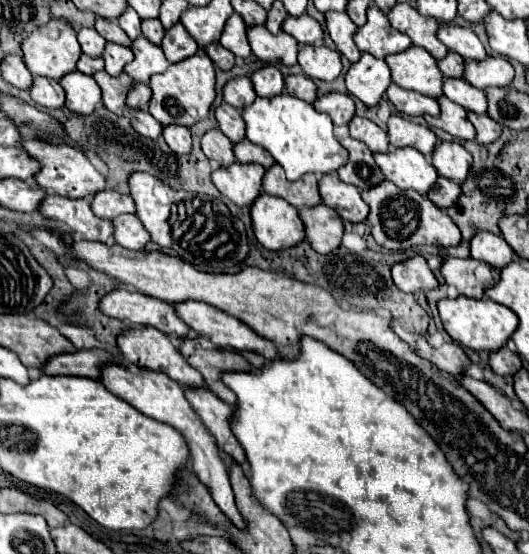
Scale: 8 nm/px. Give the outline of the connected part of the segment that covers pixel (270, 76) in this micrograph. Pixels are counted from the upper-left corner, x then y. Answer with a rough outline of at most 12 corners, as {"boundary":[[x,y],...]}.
{"boundary":[[276,66],[250,76],[256,94],[272,98],[284,92],[284,76]]}

